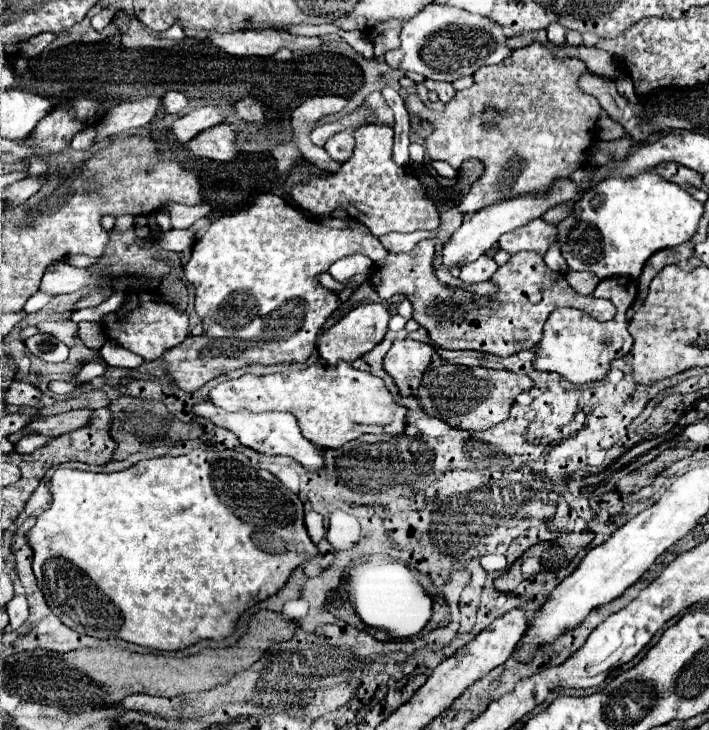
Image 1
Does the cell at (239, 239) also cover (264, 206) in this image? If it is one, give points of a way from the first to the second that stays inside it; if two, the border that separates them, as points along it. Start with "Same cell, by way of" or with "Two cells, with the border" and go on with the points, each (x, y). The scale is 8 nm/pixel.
Same cell, by way of (251, 217)

